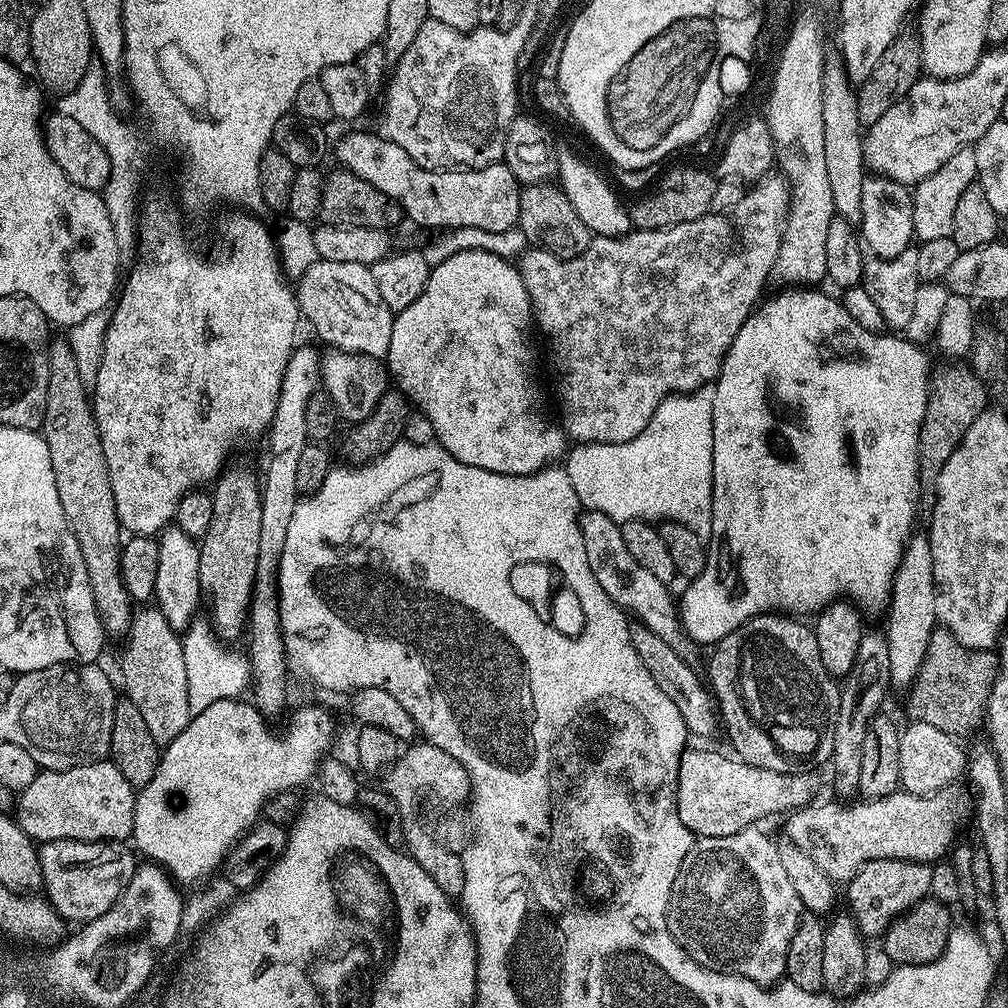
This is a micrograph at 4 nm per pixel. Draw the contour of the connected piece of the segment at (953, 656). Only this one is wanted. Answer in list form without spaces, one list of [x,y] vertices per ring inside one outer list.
[[[937,627],[930,638],[930,644],[926,646],[925,657],[914,682],[907,689],[908,701],[904,708],[908,711],[908,720],[912,722],[926,722],[929,726],[935,726],[946,734],[957,738],[965,738],[976,727],[983,725],[988,711],[988,699],[990,690],[996,681],[996,672],[1000,668],[1000,658],[995,651],[986,648],[964,648],[951,636],[945,628]]]

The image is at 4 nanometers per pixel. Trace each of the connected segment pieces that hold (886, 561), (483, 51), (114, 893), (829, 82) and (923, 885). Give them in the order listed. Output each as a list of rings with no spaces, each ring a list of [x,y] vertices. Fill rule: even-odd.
[[[788,286],[785,292],[780,292],[777,296],[772,296],[768,301],[765,299],[749,316],[742,326],[742,330],[738,330],[738,334],[734,338],[734,342],[730,346],[730,350],[726,354],[726,358],[720,367],[720,374],[716,377],[714,383],[714,474],[712,475],[712,535],[707,541],[708,561],[702,570],[702,574],[691,577],[687,581],[688,589],[681,596],[678,596],[678,611],[680,613],[680,627],[684,629],[684,633],[688,635],[689,641],[693,645],[708,644],[714,646],[722,638],[726,638],[726,634],[730,634],[734,630],[738,630],[745,622],[752,620],[756,616],[765,614],[800,614],[796,612],[812,612],[819,613],[820,609],[832,603],[834,600],[847,598],[851,603],[855,604],[865,613],[880,612],[883,613],[888,607],[888,599],[892,596],[892,583],[894,582],[894,574],[898,570],[898,562],[902,562],[902,554],[904,548],[908,544],[908,537],[913,535],[912,519],[916,516],[916,492],[920,488],[920,459],[918,458],[918,442],[920,441],[920,427],[924,421],[926,414],[926,402],[928,401],[928,385],[930,383],[930,367],[928,368],[928,356],[924,353],[925,349],[919,344],[912,343],[911,340],[900,334],[881,334],[879,332],[871,332],[862,326],[858,326],[858,322],[854,322],[854,318],[850,318],[850,314],[846,314],[843,303],[839,299],[836,300],[832,296],[827,296],[824,292],[816,292],[812,286]]]
[[[430,18],[422,26],[422,30],[418,30],[418,34],[414,34],[414,42],[410,42],[410,46],[402,54],[402,58],[395,61],[390,72],[390,79],[386,84],[388,116],[392,119],[386,129],[386,135],[389,140],[398,142],[398,146],[402,146],[402,150],[406,150],[406,154],[410,154],[410,158],[414,158],[414,162],[433,170],[463,170],[465,168],[484,168],[488,164],[498,164],[503,161],[506,134],[510,130],[513,120],[517,119],[518,110],[512,106],[512,56],[504,56],[504,48],[508,48],[508,36],[500,36],[502,31],[503,28],[499,26],[477,26],[471,32],[463,32],[454,30],[454,26],[446,26],[446,22],[438,22]]]
[[[45,840],[39,845],[40,869],[44,879],[42,892],[61,920],[73,920],[76,926],[88,924],[94,918],[102,918],[102,914],[106,914],[106,910],[118,902],[122,890],[138,867],[137,853],[131,847],[128,849],[128,846],[127,843],[114,840]]]
[[[836,54],[825,55],[822,74],[822,130],[826,174],[830,178],[830,191],[834,193],[837,216],[846,218],[846,222],[853,226],[859,225],[862,218],[862,182],[866,175],[864,136],[860,115],[856,109],[857,99],[853,81],[849,80],[845,73],[844,61]]]
[[[875,860],[866,862],[858,874],[847,881],[848,904],[850,915],[859,926],[865,937],[883,937],[884,931],[889,928],[899,916],[908,909],[925,899],[930,893],[930,878],[932,864],[919,864],[909,860]]]

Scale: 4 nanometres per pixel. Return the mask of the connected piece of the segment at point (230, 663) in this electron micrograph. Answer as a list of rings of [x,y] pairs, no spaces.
[[[207,621],[192,622],[183,635],[182,643],[183,662],[187,672],[187,693],[190,694],[190,708],[194,714],[206,710],[213,702],[237,699],[249,689],[251,664],[247,655],[243,651],[220,648],[219,637]]]

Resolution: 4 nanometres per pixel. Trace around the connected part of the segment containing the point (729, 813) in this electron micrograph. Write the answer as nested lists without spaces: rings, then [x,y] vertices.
[[[695,746],[682,754],[676,779],[676,809],[678,818],[682,818],[693,837],[722,838],[726,834],[738,834],[738,830],[764,822],[760,820],[767,816],[776,816],[779,812],[788,814],[813,803],[816,780],[812,774],[756,768],[753,764],[745,764],[743,760],[729,756]]]

